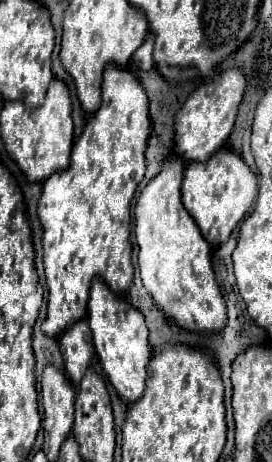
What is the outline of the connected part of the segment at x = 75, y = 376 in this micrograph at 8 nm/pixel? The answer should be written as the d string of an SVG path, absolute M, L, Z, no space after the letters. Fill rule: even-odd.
M87 318L69 326L61 334L59 346L61 346L63 360L65 360L65 374L69 376L69 380L75 386L79 386L83 372L91 366L91 360L95 356L95 346L91 340L91 330L87 324Z

